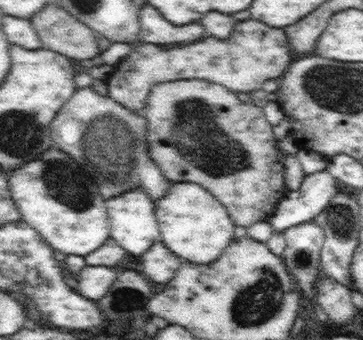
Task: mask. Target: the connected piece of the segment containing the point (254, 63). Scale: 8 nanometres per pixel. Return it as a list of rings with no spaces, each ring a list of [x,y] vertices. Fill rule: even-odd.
[[[251,17],[238,22],[226,40],[206,36],[192,43],[168,47],[141,43],[106,75],[107,93],[118,104],[132,111],[147,105],[148,93],[156,82],[163,84],[165,81],[200,78],[224,85],[232,93],[252,93],[252,90],[262,88],[267,79],[279,79],[297,58],[287,40],[280,28],[272,28]]]

